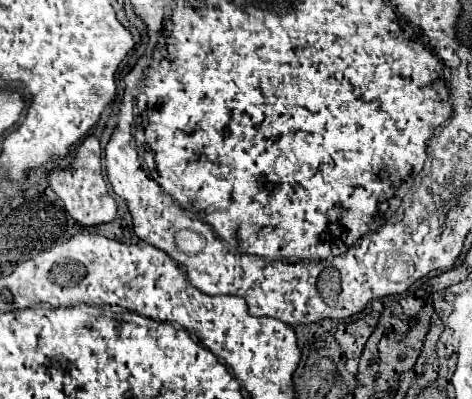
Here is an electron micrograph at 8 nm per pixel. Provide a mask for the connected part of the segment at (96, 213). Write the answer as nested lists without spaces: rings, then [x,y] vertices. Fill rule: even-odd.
[[[88,135],[82,145],[76,149],[74,161],[66,167],[56,167],[46,171],[46,179],[50,183],[50,189],[64,201],[66,211],[82,225],[100,225],[108,223],[116,217],[116,203],[114,197],[108,193],[106,181],[102,177],[102,165],[100,165],[100,139],[96,135]]]

